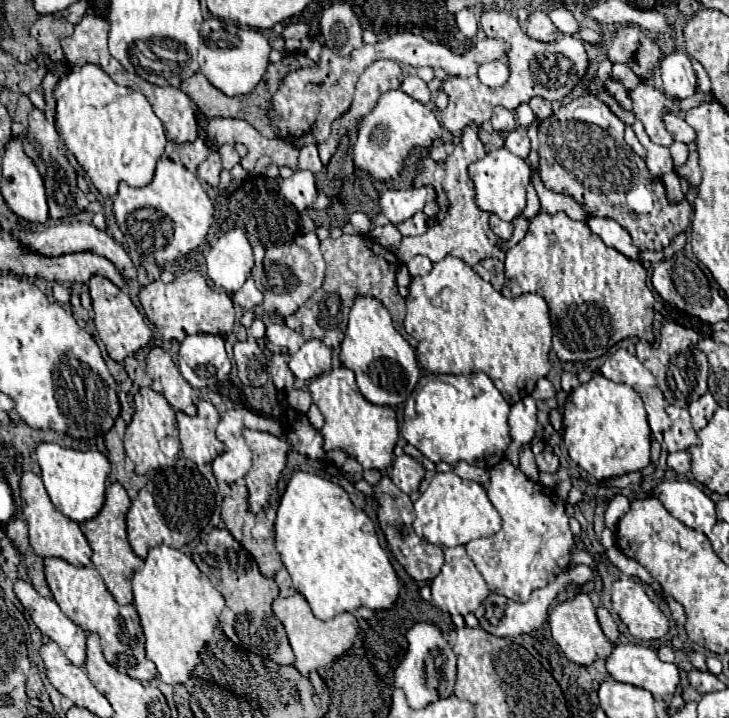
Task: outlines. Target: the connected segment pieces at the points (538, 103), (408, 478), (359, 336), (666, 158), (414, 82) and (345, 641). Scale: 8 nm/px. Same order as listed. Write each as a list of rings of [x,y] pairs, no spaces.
[[[533,97],[533,99],[529,99],[529,107],[533,109],[537,121],[543,121],[543,119],[547,119],[547,117],[553,113],[551,103],[549,103],[547,99],[541,99],[541,97]]]
[[[401,455],[393,461],[391,467],[391,481],[403,491],[403,493],[413,493],[419,489],[419,483],[424,479],[425,469],[423,465],[419,465],[413,457],[409,455]]]
[[[359,295],[349,311],[349,323],[341,341],[341,365],[357,377],[357,387],[363,397],[375,405],[395,407],[405,403],[419,381],[419,365],[411,345],[395,331],[387,307],[373,297]]]
[[[635,119],[633,123],[633,131],[637,135],[637,139],[641,141],[641,145],[645,147],[647,151],[647,157],[645,157],[645,163],[647,163],[647,169],[651,171],[653,177],[663,177],[665,173],[673,171],[673,159],[671,159],[671,153],[667,147],[661,147],[661,145],[655,145],[645,129],[643,129],[643,123],[639,119]]]
[[[407,75],[405,77],[405,81],[401,83],[401,89],[407,93],[407,95],[411,95],[413,99],[417,99],[417,101],[421,101],[421,103],[429,103],[429,99],[431,99],[431,91],[429,91],[429,87],[427,87],[427,83],[423,81],[423,79],[419,79],[417,75]]]
[[[295,593],[293,597],[277,597],[273,601],[273,613],[283,623],[285,631],[287,631],[287,637],[291,641],[291,647],[293,647],[293,653],[295,653],[295,663],[293,665],[305,677],[315,669],[327,667],[333,659],[343,655],[353,645],[353,639],[359,633],[357,619],[351,613],[341,613],[341,615],[329,619],[329,621],[317,619],[313,615],[307,599],[301,593]]]

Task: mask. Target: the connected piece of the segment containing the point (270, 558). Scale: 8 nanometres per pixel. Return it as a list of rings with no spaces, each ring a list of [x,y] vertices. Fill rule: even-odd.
[[[237,481],[231,485],[231,493],[223,499],[223,507],[221,507],[221,517],[227,525],[227,529],[231,531],[231,535],[255,557],[261,573],[265,577],[275,577],[275,573],[283,567],[281,563],[281,557],[275,549],[275,543],[273,543],[273,527],[274,521],[276,519],[276,511],[274,515],[274,509],[270,506],[264,509],[263,513],[259,515],[253,515],[253,513],[248,510],[248,490],[245,487],[243,481]],[[245,536],[245,539],[243,537]]]

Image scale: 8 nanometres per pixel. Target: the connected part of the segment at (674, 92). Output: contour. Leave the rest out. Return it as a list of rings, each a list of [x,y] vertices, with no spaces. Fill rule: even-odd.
[[[673,51],[661,61],[661,77],[663,77],[663,91],[669,99],[685,99],[691,97],[697,89],[695,85],[695,71],[691,61],[685,53]]]

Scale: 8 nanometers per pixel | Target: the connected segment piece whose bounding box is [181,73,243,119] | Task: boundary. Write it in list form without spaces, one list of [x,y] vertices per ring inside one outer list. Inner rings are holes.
[[[195,73],[193,77],[181,83],[181,91],[185,91],[201,109],[205,117],[241,117],[241,99],[227,97],[219,89],[215,89],[203,73]]]

